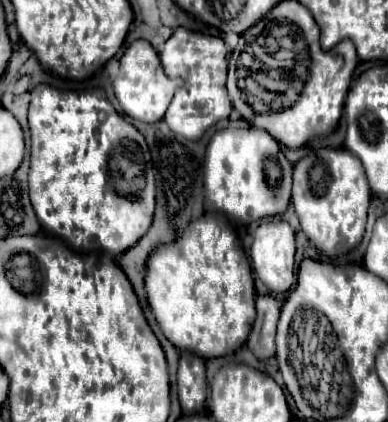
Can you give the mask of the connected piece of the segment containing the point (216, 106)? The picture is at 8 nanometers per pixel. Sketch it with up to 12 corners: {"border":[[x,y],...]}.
{"border":[[175,28],[159,58],[181,76],[167,126],[199,140],[233,106],[219,36]]}

